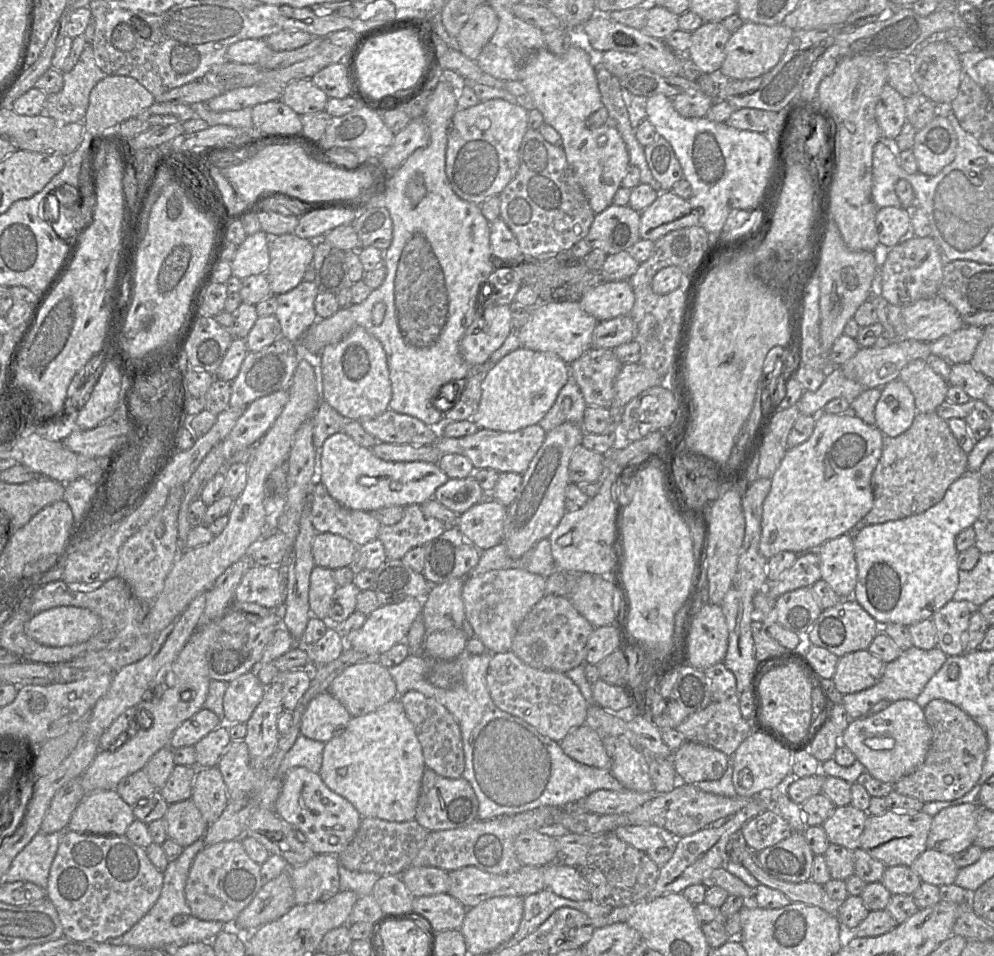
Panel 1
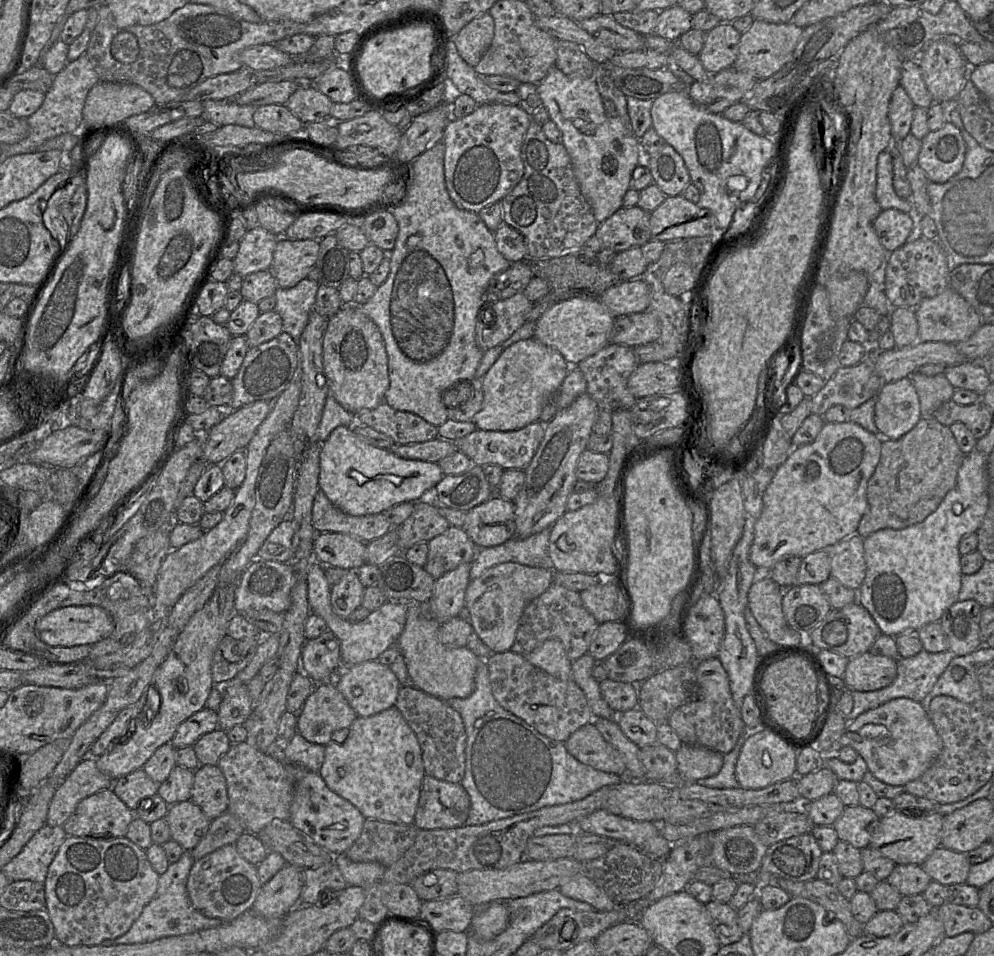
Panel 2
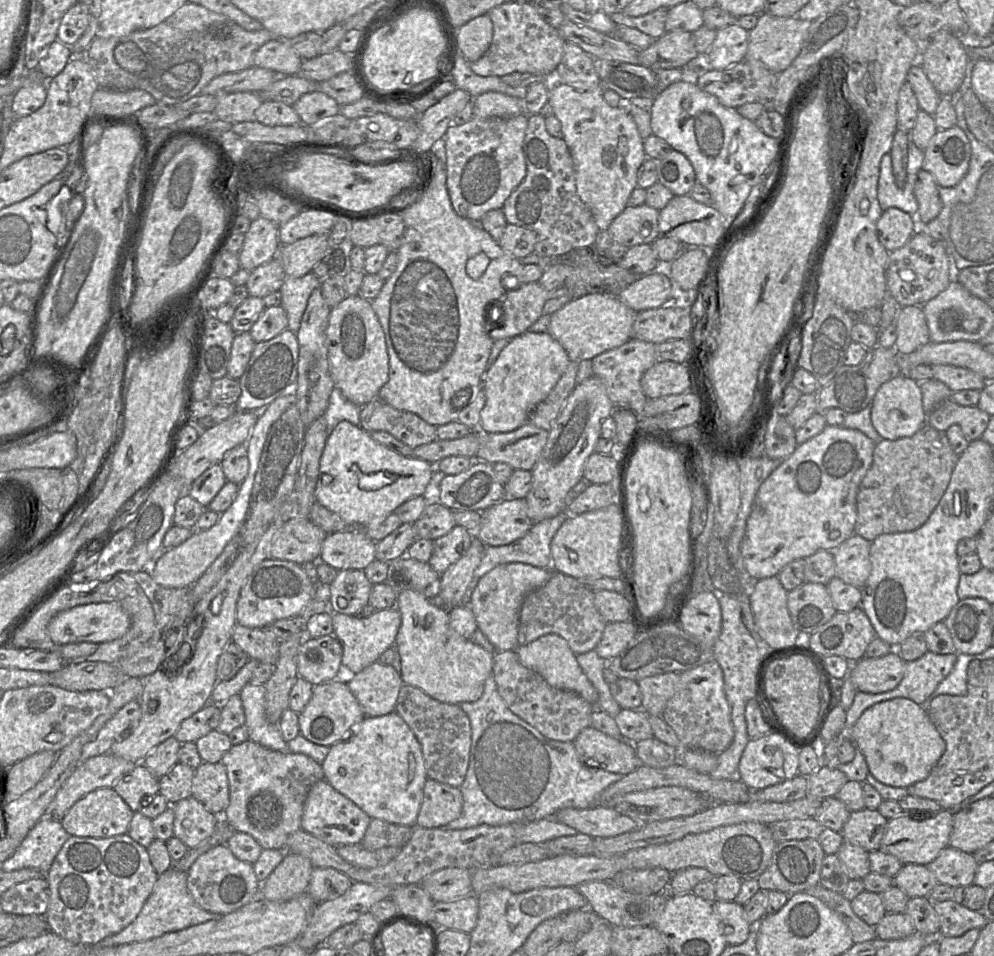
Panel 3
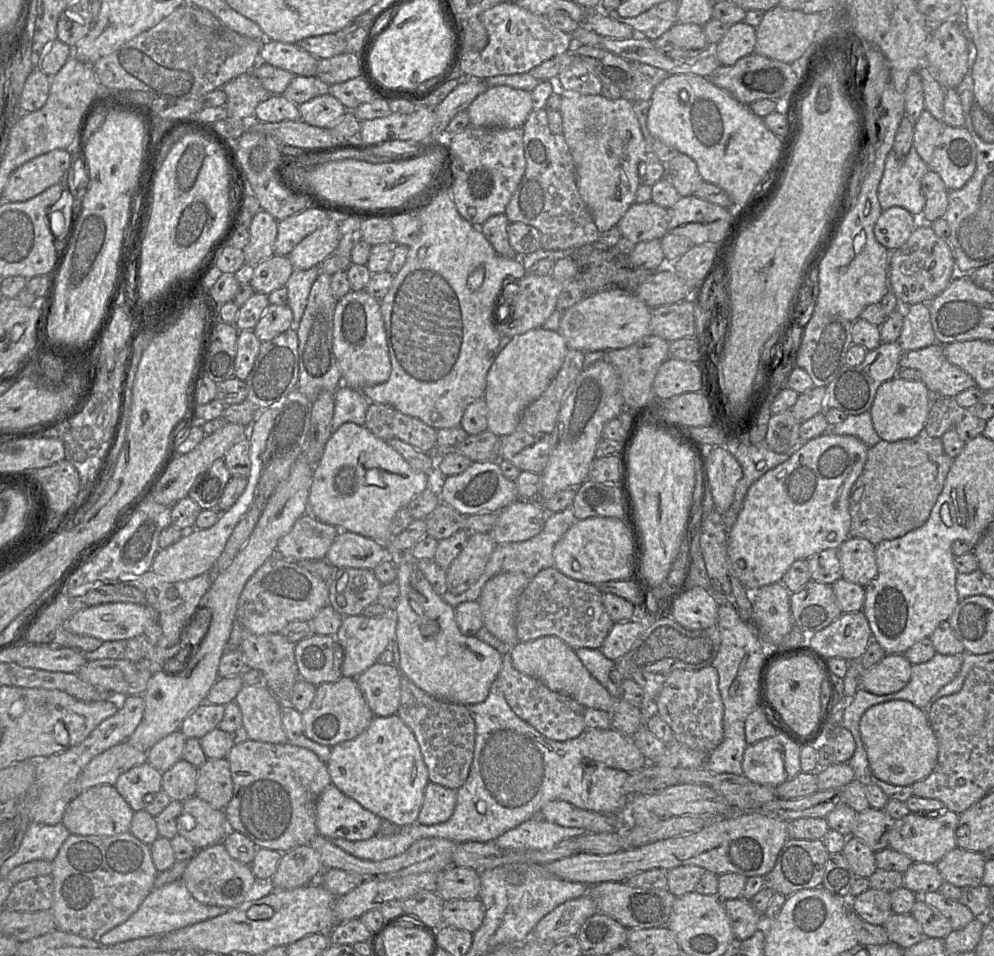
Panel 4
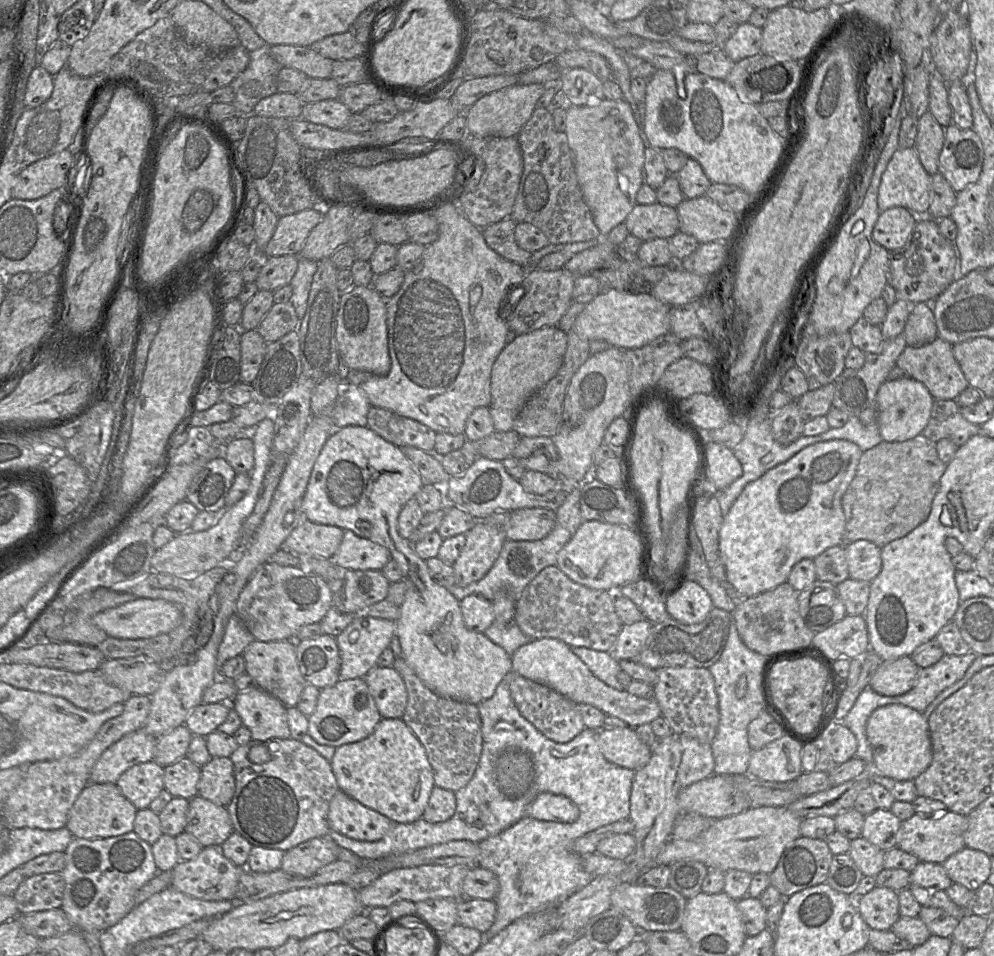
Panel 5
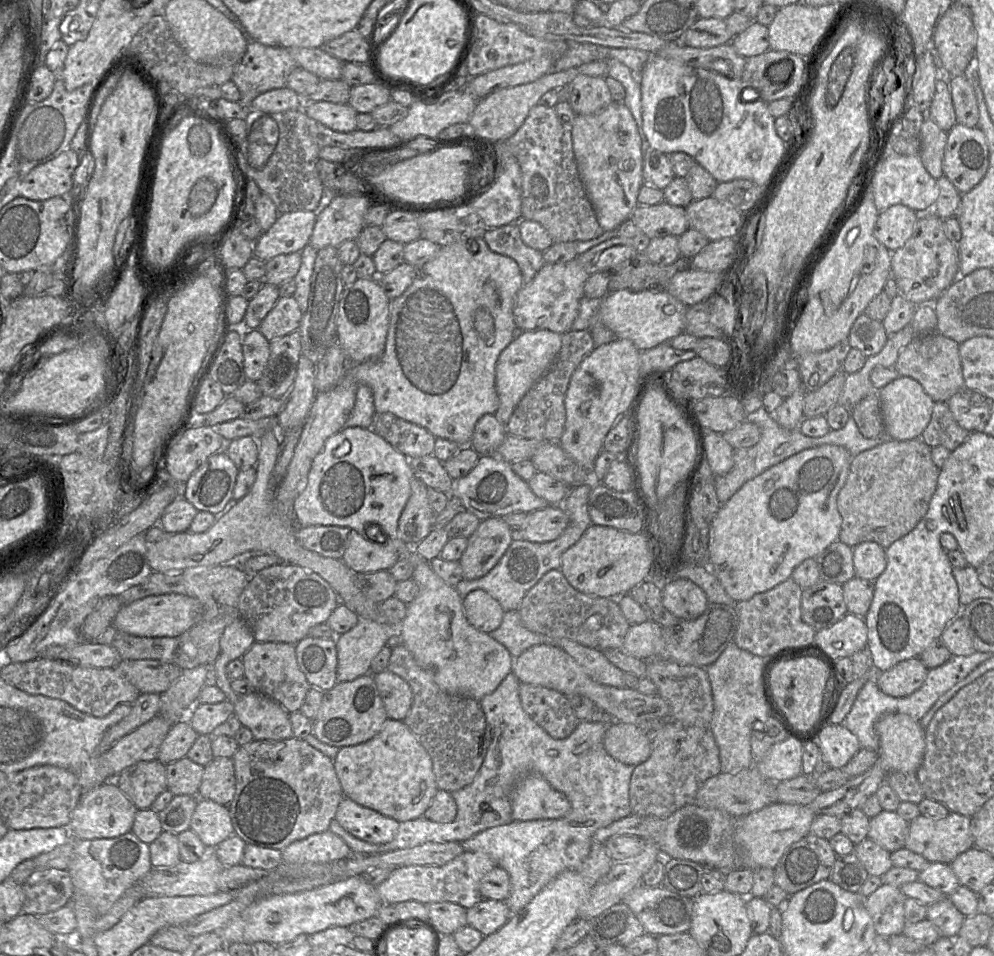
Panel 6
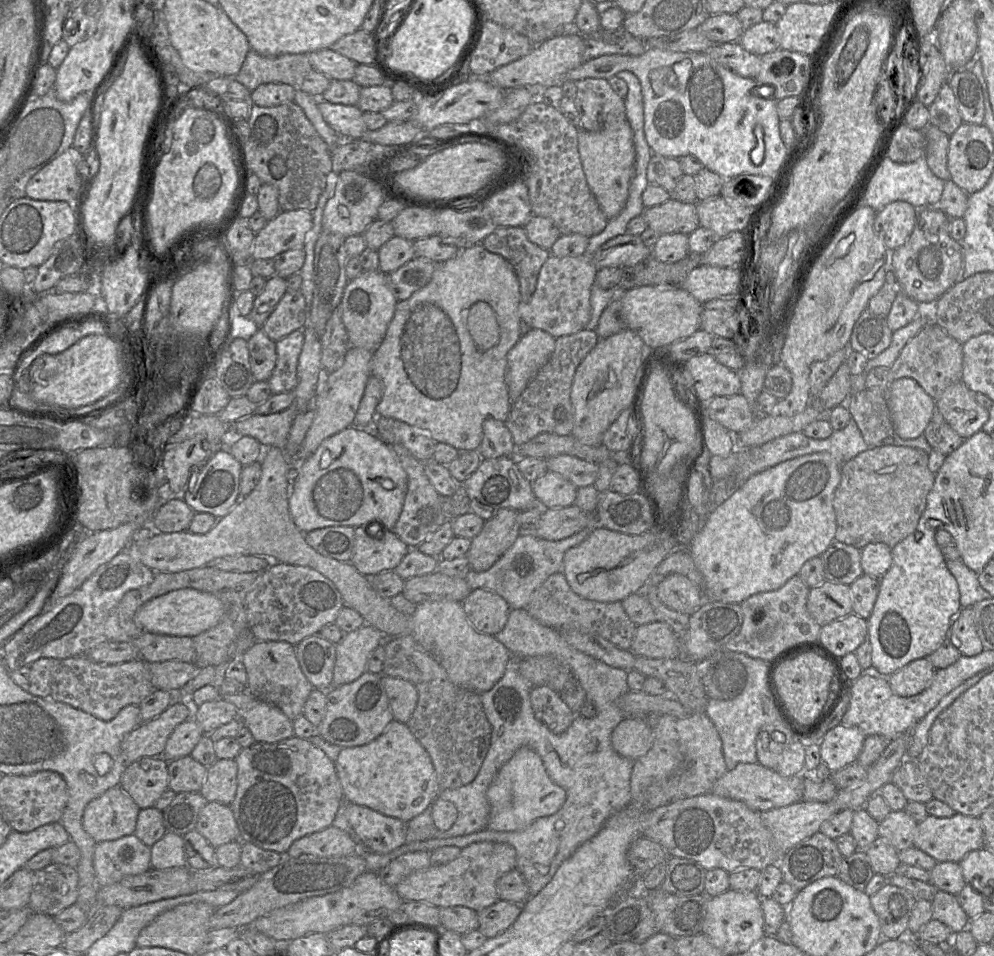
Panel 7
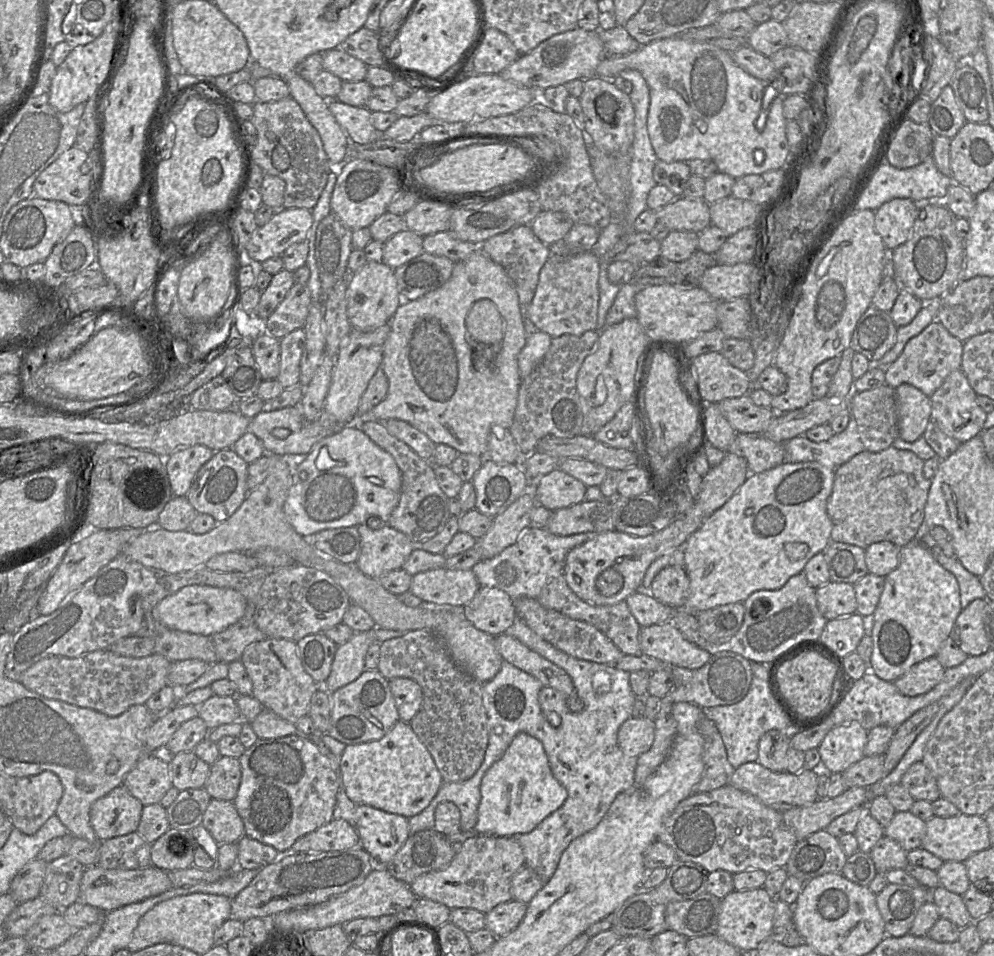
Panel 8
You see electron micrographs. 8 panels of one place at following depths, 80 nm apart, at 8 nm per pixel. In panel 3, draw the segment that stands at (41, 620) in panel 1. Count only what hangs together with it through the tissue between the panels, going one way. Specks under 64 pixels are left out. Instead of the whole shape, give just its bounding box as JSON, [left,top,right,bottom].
[48,602,131,644]

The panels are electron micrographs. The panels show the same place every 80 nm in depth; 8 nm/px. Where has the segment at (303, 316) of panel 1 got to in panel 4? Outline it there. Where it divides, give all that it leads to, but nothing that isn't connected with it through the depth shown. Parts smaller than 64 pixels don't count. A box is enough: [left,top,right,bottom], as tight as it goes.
[285,265,319,331]

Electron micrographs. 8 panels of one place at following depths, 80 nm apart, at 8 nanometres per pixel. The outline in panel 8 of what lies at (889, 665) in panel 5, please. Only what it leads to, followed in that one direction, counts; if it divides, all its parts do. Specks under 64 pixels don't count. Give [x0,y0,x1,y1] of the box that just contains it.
[893,656,945,696]

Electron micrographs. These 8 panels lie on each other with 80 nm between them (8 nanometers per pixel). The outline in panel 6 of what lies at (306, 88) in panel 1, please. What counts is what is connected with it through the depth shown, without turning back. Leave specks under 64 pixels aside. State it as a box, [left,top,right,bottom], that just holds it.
[304,101,358,132]

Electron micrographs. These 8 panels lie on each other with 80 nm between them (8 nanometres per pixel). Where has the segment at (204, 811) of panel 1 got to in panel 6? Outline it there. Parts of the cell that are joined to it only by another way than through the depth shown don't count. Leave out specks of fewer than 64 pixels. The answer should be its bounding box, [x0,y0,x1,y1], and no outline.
[198,758,235,806]

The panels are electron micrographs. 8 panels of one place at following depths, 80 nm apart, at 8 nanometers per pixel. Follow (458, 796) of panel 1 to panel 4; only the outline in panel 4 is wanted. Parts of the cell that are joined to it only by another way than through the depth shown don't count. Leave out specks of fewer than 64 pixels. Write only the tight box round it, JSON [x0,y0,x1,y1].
[417,782,457,825]

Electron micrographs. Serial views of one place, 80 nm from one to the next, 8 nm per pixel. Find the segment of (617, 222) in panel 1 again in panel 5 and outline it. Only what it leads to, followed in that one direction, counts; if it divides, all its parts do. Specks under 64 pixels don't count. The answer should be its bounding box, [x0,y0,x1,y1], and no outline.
[624,204,680,241]

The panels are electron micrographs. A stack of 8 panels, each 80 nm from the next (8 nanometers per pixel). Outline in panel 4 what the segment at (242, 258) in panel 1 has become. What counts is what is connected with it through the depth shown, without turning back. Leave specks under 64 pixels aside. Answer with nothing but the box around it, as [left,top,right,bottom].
[242,210,278,265]

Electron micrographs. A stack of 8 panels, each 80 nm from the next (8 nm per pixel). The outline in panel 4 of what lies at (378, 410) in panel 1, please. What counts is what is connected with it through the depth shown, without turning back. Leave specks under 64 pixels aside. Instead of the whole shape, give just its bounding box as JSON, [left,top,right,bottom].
[333,290,391,390]

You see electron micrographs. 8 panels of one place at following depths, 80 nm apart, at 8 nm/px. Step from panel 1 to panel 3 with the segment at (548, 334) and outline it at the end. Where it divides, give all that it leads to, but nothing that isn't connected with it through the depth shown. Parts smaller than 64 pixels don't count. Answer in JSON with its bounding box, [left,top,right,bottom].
[548,293,636,361]

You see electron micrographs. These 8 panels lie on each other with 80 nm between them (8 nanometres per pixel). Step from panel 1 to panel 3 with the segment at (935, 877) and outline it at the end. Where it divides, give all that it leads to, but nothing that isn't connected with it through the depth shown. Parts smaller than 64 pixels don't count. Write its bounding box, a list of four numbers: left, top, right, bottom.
[927,846,978,888]

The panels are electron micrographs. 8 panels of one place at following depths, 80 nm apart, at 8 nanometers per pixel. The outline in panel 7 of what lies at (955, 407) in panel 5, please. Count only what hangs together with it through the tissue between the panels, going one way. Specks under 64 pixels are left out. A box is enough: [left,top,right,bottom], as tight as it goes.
[923,410,964,456]

